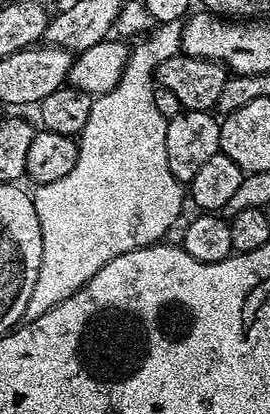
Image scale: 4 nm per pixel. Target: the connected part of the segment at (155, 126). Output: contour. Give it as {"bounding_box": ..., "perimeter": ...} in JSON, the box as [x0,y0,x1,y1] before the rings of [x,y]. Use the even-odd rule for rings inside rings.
{"bounding_box":[24,23,187,323],"perimeter":[[[159,23],[159,24],[156,24],[156,26],[154,26],[154,28],[153,28],[153,30],[152,30],[152,31],[150,31],[150,32],[148,32],[148,34],[146,34],[146,35],[145,35],[145,36],[144,36],[144,38],[142,38],[142,39],[141,39],[141,40],[140,40],[140,41],[137,41],[137,42],[134,42],[134,43],[137,43],[137,44],[135,44],[135,45],[134,45],[134,44],[132,44],[132,47],[131,47],[131,50],[130,50],[130,53],[129,53],[129,59],[128,59],[128,61],[127,61],[127,62],[126,62],[126,63],[125,63],[125,68],[124,68],[124,69],[123,69],[123,73],[122,73],[122,74],[121,74],[121,76],[120,76],[120,77],[119,77],[119,81],[118,81],[118,82],[117,82],[117,84],[116,84],[116,85],[115,85],[115,89],[111,89],[111,90],[110,90],[110,91],[108,91],[108,92],[107,92],[107,93],[103,93],[103,94],[102,94],[102,95],[99,95],[99,96],[96,96],[96,98],[94,98],[94,100],[93,100],[93,104],[92,104],[92,105],[91,105],[91,113],[92,113],[92,114],[93,114],[93,115],[92,115],[92,116],[91,116],[91,117],[87,117],[87,125],[83,125],[83,129],[82,129],[82,130],[81,130],[81,133],[80,133],[80,136],[79,136],[79,142],[78,142],[78,144],[77,144],[77,160],[76,160],[76,161],[75,161],[75,169],[71,169],[71,173],[67,173],[67,177],[59,177],[59,181],[51,181],[51,182],[50,182],[50,183],[43,183],[43,184],[40,184],[40,186],[38,186],[38,187],[37,187],[37,188],[36,188],[36,190],[37,190],[37,191],[36,191],[36,190],[34,190],[34,191],[33,191],[33,192],[32,192],[32,197],[33,197],[33,204],[34,204],[34,205],[35,205],[35,213],[36,213],[36,214],[37,214],[37,216],[38,216],[38,217],[39,217],[39,229],[40,229],[40,230],[41,230],[41,236],[42,236],[42,237],[43,237],[43,257],[42,257],[42,258],[41,258],[41,264],[40,264],[40,265],[39,265],[39,277],[35,277],[35,289],[31,289],[31,297],[30,297],[30,298],[29,298],[29,299],[28,299],[28,300],[27,300],[27,309],[26,309],[26,310],[25,310],[25,318],[24,318],[24,322],[26,322],[26,323],[30,323],[30,322],[31,322],[31,321],[35,321],[35,317],[43,317],[43,316],[44,316],[44,315],[45,315],[45,314],[47,314],[47,313],[48,313],[48,312],[49,312],[49,311],[50,311],[50,310],[51,310],[51,309],[55,309],[55,305],[59,305],[59,304],[60,304],[60,303],[62,303],[62,301],[63,301],[63,300],[64,300],[64,299],[66,299],[66,298],[67,298],[67,297],[71,297],[71,296],[72,296],[72,295],[74,295],[74,294],[75,294],[75,293],[76,293],[76,291],[78,291],[78,290],[79,290],[79,288],[81,288],[81,287],[85,287],[85,286],[86,286],[86,285],[87,285],[87,281],[91,281],[91,277],[95,277],[95,273],[99,273],[99,269],[103,269],[103,265],[107,265],[107,261],[111,261],[111,260],[112,260],[112,259],[114,259],[114,258],[115,258],[115,257],[119,257],[119,256],[120,256],[120,255],[122,255],[122,254],[123,254],[123,253],[131,253],[131,252],[132,252],[132,251],[134,251],[134,250],[135,250],[135,248],[136,248],[136,247],[150,247],[150,246],[151,246],[151,244],[153,244],[153,243],[160,243],[160,242],[162,242],[162,240],[164,240],[164,237],[165,237],[165,234],[166,234],[166,233],[167,233],[167,229],[168,229],[168,228],[170,228],[170,224],[171,224],[171,221],[173,221],[173,220],[175,220],[175,218],[177,218],[177,217],[179,217],[179,216],[180,216],[180,215],[182,215],[182,213],[183,213],[183,208],[184,208],[184,207],[181,207],[181,206],[183,206],[183,205],[184,205],[184,203],[187,203],[187,195],[186,195],[186,192],[185,192],[185,191],[184,191],[184,190],[183,190],[183,185],[182,185],[182,183],[180,183],[180,181],[178,181],[178,179],[176,179],[176,178],[175,178],[175,176],[174,176],[174,175],[173,175],[173,174],[172,174],[172,173],[171,173],[171,165],[167,165],[167,122],[165,122],[165,121],[158,121],[158,120],[157,120],[157,119],[156,119],[156,118],[153,118],[153,117],[157,117],[157,116],[159,116],[159,109],[158,109],[158,107],[156,107],[156,106],[155,106],[155,93],[154,93],[154,92],[153,92],[153,89],[154,89],[154,86],[155,86],[155,72],[156,72],[156,69],[157,69],[157,67],[158,67],[158,65],[159,65],[159,64],[161,64],[161,63],[162,63],[162,62],[163,62],[163,61],[167,61],[167,57],[175,57],[175,56],[176,56],[176,55],[178,55],[178,53],[179,53],[179,52],[180,52],[180,51],[181,51],[181,28],[182,28],[182,24],[181,24],[181,23]],[[117,115],[150,115],[150,116],[151,116],[151,117],[152,117],[152,118],[153,118],[153,119],[154,119],[154,120],[153,120],[153,119],[149,119],[149,120],[145,120],[145,119],[141,119],[141,120],[137,120],[137,119],[133,119],[133,120],[131,120],[131,121],[130,121],[130,123],[121,123],[121,119],[120,119],[120,117],[119,117],[119,116],[117,116]]]}

